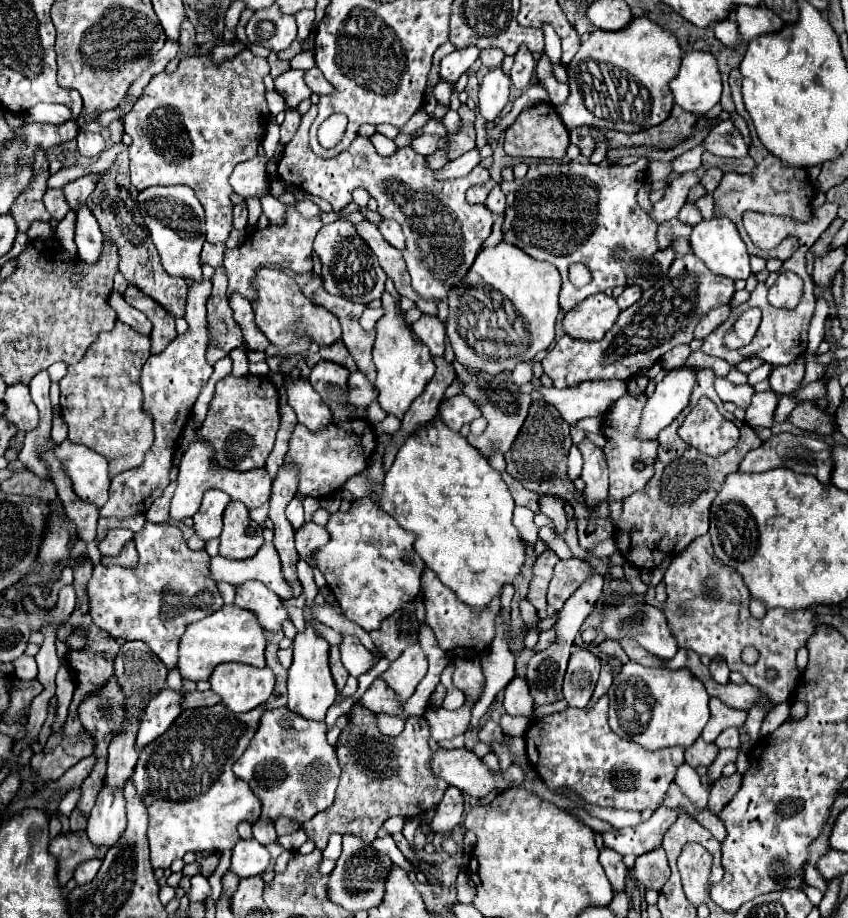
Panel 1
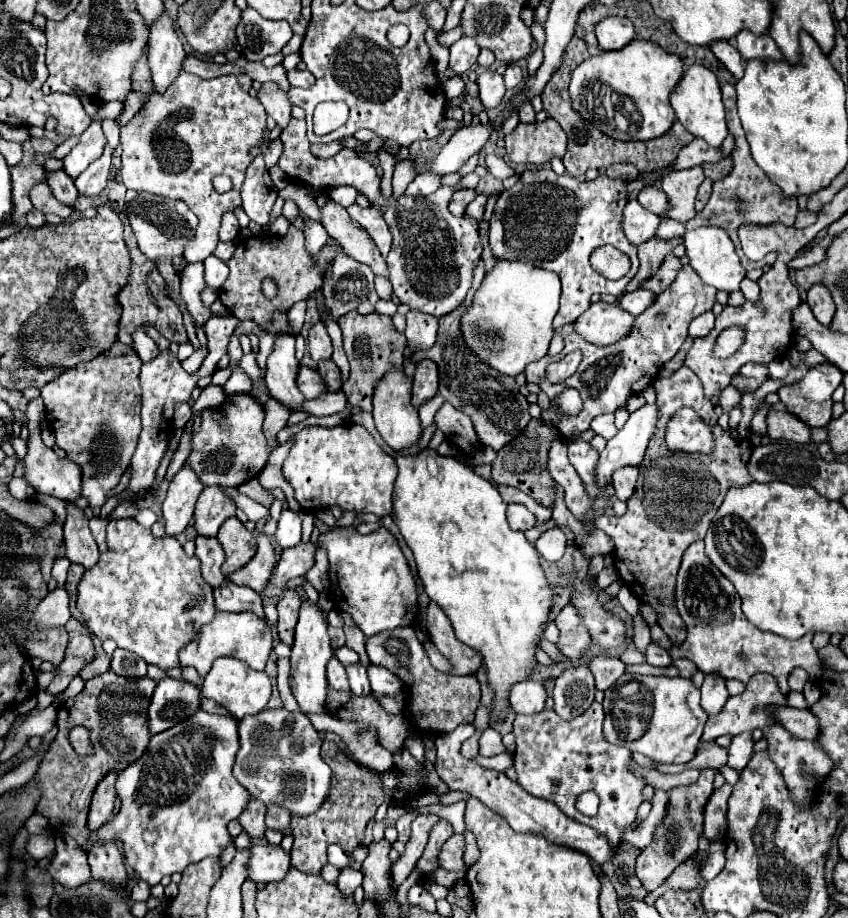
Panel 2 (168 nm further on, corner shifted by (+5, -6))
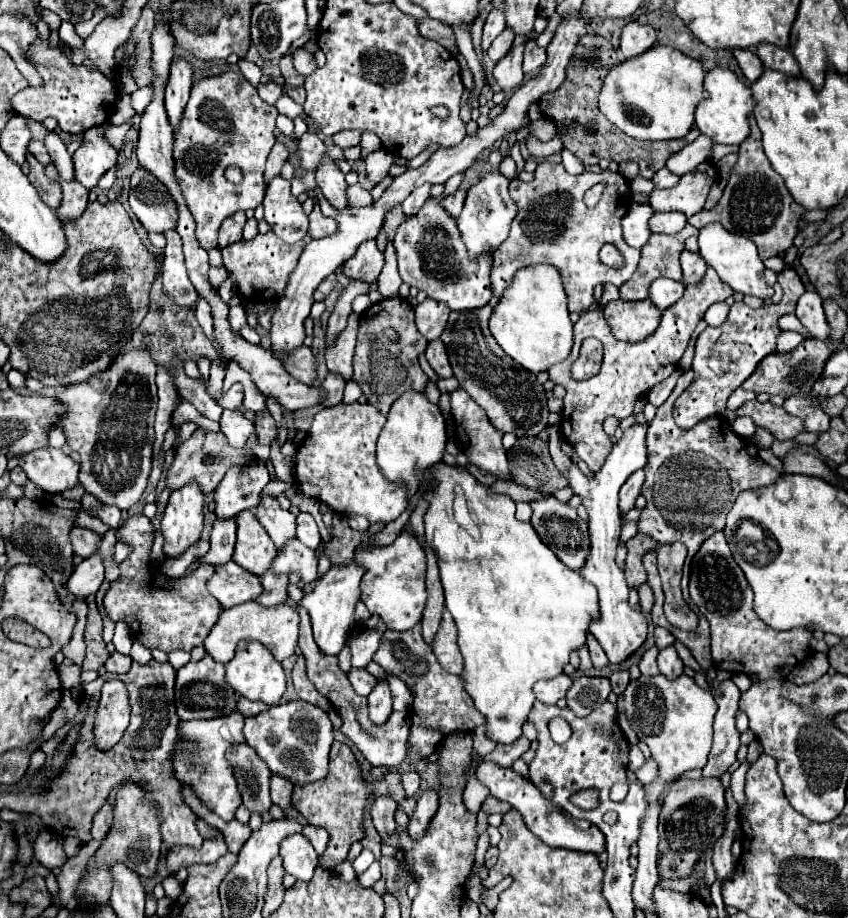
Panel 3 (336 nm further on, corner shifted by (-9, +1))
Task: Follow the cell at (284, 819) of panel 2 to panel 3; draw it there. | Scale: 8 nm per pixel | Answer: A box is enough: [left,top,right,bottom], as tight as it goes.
[270,776,294,810]

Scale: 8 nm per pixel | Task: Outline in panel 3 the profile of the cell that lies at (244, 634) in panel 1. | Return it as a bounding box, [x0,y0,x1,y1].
[204,602,300,664]

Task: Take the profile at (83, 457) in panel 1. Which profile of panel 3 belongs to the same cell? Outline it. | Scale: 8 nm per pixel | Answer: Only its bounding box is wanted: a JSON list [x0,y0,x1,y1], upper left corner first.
[18,448,80,492]

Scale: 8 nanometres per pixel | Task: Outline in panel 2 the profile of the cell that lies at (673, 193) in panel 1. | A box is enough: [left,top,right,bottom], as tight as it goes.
[622,199,662,247]

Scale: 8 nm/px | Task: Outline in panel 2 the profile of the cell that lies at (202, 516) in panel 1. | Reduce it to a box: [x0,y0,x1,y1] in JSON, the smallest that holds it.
[194,487,236,537]

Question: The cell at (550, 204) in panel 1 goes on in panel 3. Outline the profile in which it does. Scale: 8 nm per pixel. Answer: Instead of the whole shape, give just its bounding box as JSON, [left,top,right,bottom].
[490,162,640,314]

